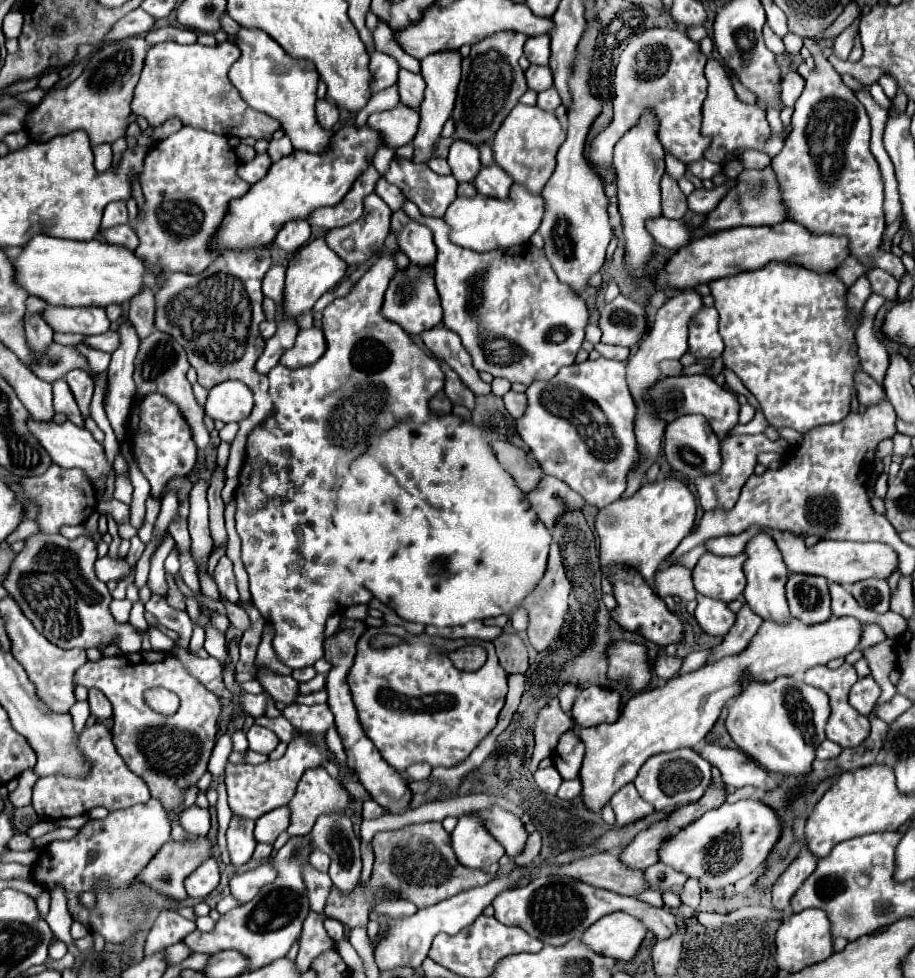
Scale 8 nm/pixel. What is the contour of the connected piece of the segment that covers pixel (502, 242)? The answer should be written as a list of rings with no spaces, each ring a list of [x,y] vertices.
[[[513,184],[505,200],[483,194],[471,198],[455,198],[455,202],[445,212],[445,222],[451,226],[451,242],[475,252],[487,252],[529,242],[533,232],[539,228],[543,214],[545,200],[541,198],[541,194],[531,194],[529,190],[525,190],[525,186]]]

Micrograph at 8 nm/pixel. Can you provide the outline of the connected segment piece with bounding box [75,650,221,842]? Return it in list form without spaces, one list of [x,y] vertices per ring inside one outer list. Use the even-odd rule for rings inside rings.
[[[141,650],[137,654],[119,654],[101,658],[97,662],[85,662],[75,672],[75,686],[97,688],[113,704],[113,744],[125,764],[145,780],[151,796],[161,800],[171,818],[171,838],[185,842],[193,838],[179,824],[181,802],[189,786],[197,784],[207,772],[207,762],[215,746],[217,718],[221,714],[219,696],[207,690],[191,672],[170,652],[162,655],[155,650]],[[163,686],[179,696],[179,708],[175,714],[165,716],[153,712],[145,702],[145,690]]]

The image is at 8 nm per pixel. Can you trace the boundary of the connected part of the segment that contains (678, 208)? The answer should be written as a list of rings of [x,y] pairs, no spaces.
[[[667,174],[661,180],[663,192],[663,216],[667,218],[681,218],[687,212],[687,196],[679,190],[677,180],[669,178]]]

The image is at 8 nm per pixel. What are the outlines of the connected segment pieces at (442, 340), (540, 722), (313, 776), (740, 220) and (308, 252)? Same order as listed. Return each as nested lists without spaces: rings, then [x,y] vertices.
[[[441,326],[441,328],[425,330],[421,334],[421,340],[437,358],[445,360],[477,396],[491,392],[491,384],[487,384],[479,378],[477,370],[471,364],[469,352],[463,348],[461,338],[457,338],[457,334],[453,334],[445,326]]]
[[[553,698],[547,708],[543,708],[537,716],[535,722],[535,752],[533,752],[533,762],[531,762],[531,772],[537,770],[539,760],[547,758],[553,754],[557,740],[563,732],[567,732],[573,726],[573,720],[565,716],[565,712],[559,706],[559,700]]]
[[[325,768],[307,770],[297,786],[295,796],[287,806],[291,812],[287,832],[289,836],[309,834],[321,814],[343,812],[349,804],[349,792],[339,780],[331,778]]]
[[[771,164],[765,168],[747,168],[743,170],[735,186],[725,194],[725,198],[719,202],[719,206],[707,214],[707,220],[703,224],[707,234],[727,230],[727,228],[737,228],[737,226],[773,226],[787,220],[787,208],[781,200],[781,188],[777,182],[777,176],[773,174]]]
[[[317,238],[305,246],[301,246],[295,256],[287,264],[287,278],[285,278],[285,298],[279,308],[281,316],[297,320],[305,310],[311,310],[313,304],[329,292],[333,286],[337,286],[347,272],[347,264],[325,244],[323,238]]]

